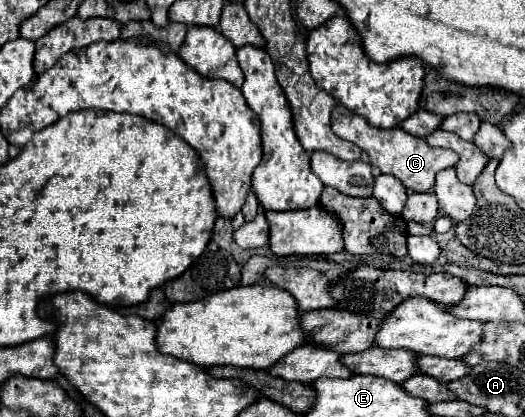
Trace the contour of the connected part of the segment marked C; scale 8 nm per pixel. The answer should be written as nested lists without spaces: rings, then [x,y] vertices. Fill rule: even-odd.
[[[336,105],[334,113],[332,113],[332,131],[358,145],[362,151],[368,153],[370,163],[374,167],[378,167],[382,173],[390,173],[394,177],[398,177],[406,189],[412,189],[416,193],[428,193],[434,187],[434,177],[438,171],[454,167],[458,163],[456,153],[452,153],[452,149],[436,149],[430,147],[424,139],[412,137],[410,133],[406,133],[402,127],[396,129],[376,129],[372,125],[368,125],[368,121],[364,121],[360,115],[352,113],[350,109],[344,109],[344,105]]]

